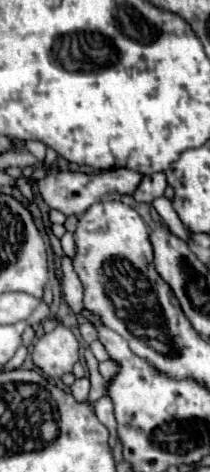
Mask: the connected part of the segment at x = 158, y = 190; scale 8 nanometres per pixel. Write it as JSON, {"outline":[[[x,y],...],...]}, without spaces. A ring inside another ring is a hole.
{"outline":[[[164,173],[144,175],[142,181],[140,181],[140,185],[134,191],[134,199],[136,201],[144,201],[144,203],[150,203],[152,199],[162,197],[164,195],[164,189],[166,189],[164,183],[166,183],[166,175]]]}

